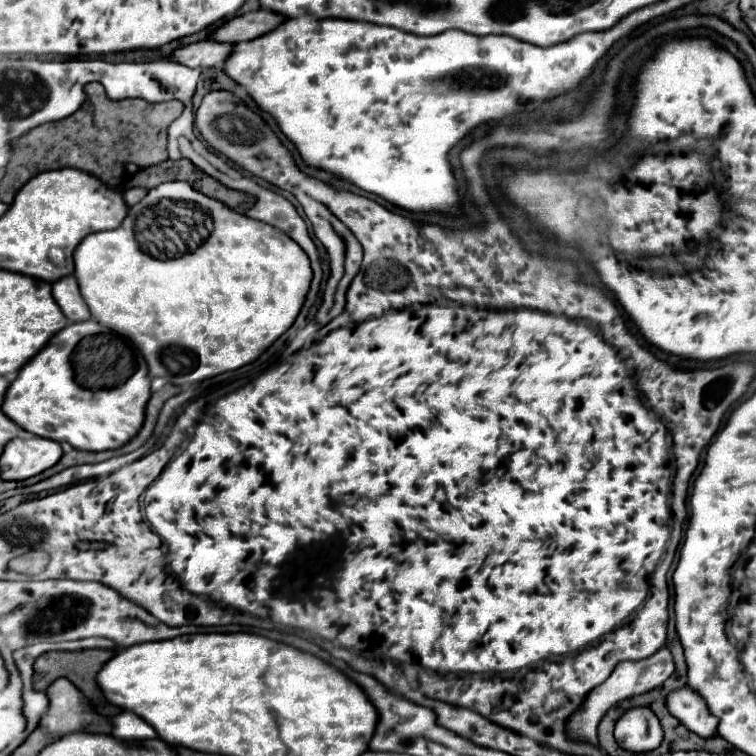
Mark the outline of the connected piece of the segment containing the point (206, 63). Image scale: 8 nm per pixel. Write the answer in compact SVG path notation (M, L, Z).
M215 39L197 41L173 53L173 59L179 63L187 63L189 67L217 67L229 59L233 53L233 43L219 43Z

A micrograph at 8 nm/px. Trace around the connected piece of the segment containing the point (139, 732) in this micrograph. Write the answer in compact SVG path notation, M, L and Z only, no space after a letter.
M123 711L117 717L113 717L113 737L123 739L123 741L141 741L141 739L155 739L157 733L155 729L137 717L133 711Z

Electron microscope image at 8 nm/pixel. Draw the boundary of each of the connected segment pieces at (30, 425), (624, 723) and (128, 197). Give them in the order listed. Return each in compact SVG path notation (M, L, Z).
M89 319L51 337L9 385L1 411L37 437L67 441L81 451L107 451L139 433L149 399L149 369L137 347L125 335Z
M631 707L619 717L615 725L615 739L623 749L643 753L661 745L663 729L649 707Z
M133 187L133 189L127 189L123 191L123 197L125 197L125 203L131 207L135 203L139 203L143 197L147 195L147 189L141 189L141 187Z

